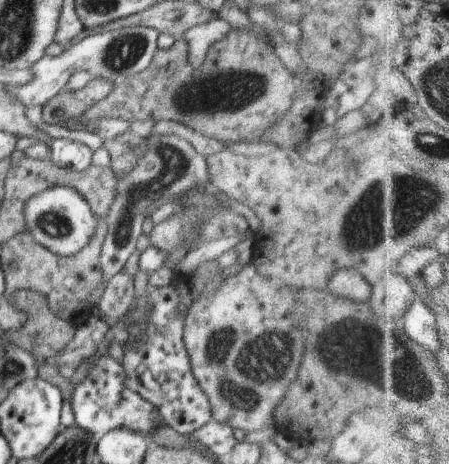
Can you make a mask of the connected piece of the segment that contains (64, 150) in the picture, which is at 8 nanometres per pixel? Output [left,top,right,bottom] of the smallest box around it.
[48,139,93,171]

